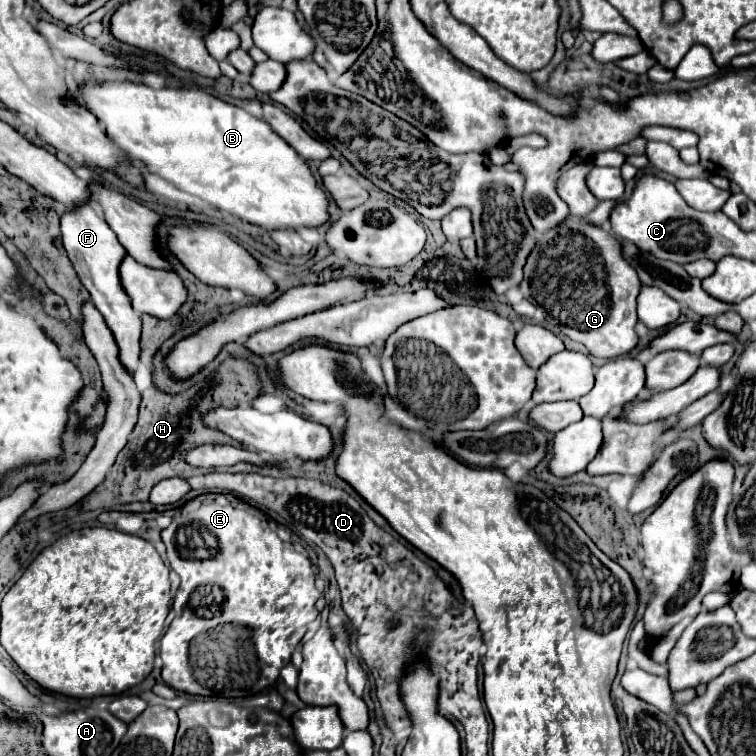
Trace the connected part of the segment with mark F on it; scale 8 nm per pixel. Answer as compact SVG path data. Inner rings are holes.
M90 202L74 206L70 212L66 212L60 218L60 228L62 228L62 240L64 240L64 248L68 252L68 258L72 260L84 288L90 292L94 306L100 310L108 328L114 334L114 340L120 350L122 366L130 374L134 374L136 366L138 366L138 356L140 356L142 320L132 310L128 294L124 294L124 288L120 286L120 278L118 278L118 266L120 266L126 250L120 246L116 234L110 230L106 220L94 210L94 206Z

